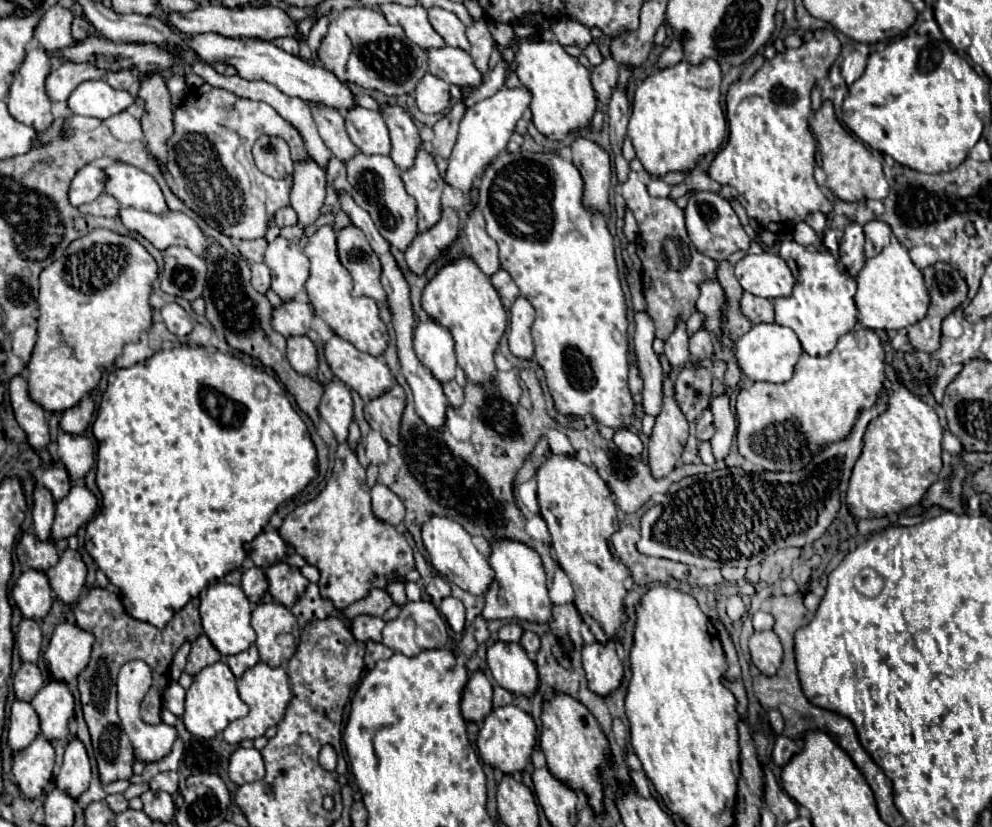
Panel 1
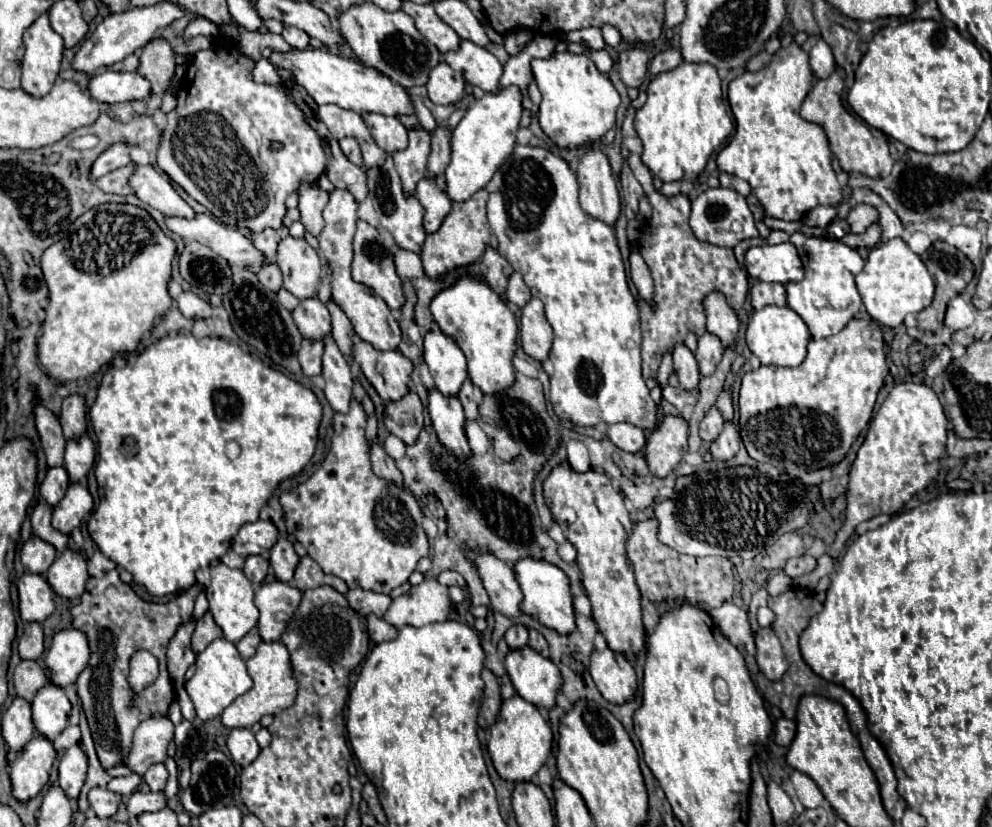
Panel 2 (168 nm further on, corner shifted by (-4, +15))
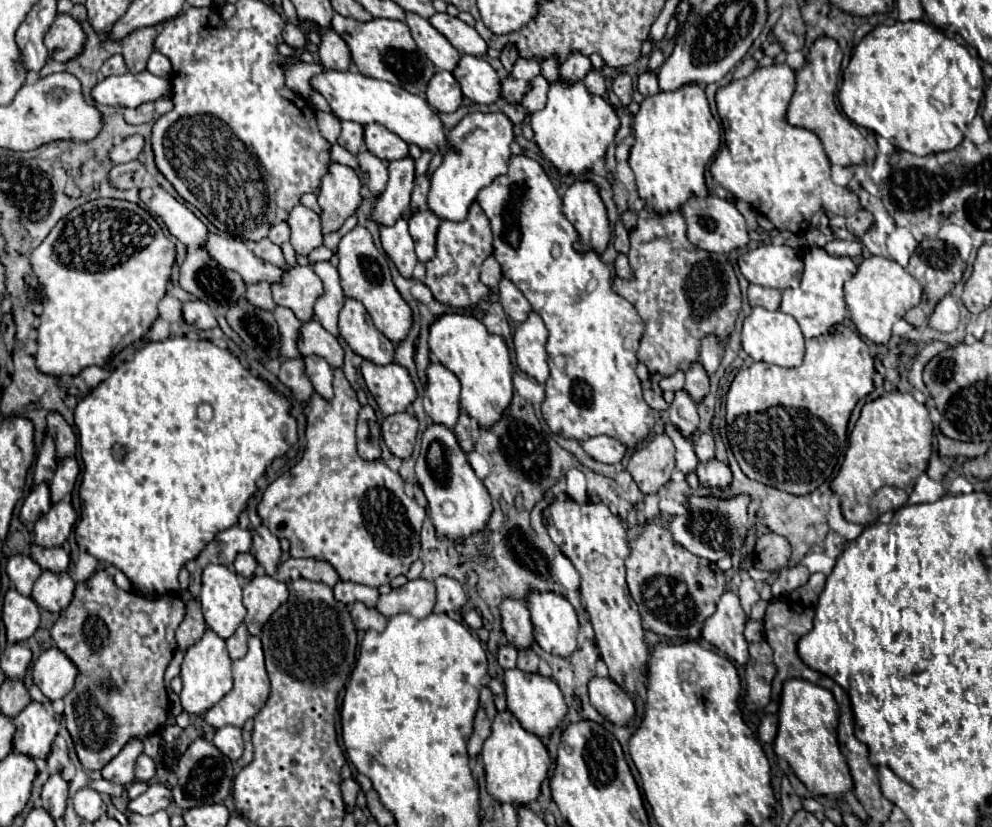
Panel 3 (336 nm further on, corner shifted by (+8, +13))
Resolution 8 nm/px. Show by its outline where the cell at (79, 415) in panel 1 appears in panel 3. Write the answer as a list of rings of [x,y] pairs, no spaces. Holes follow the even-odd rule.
[[[56,411],[48,415],[48,433],[52,435],[52,439],[56,443],[56,453],[58,453],[60,459],[68,457],[68,455],[74,455],[76,435],[74,435],[72,427],[64,421],[64,417]]]

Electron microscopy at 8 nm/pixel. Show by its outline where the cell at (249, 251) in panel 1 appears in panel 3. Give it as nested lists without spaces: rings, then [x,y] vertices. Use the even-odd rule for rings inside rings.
[[[266,237],[260,239],[260,241],[256,241],[256,243],[252,243],[250,249],[256,253],[256,257],[260,257],[260,259],[276,265],[276,267],[284,267],[284,265],[286,265],[280,247],[274,245],[274,243],[272,243],[270,239],[266,239]]]

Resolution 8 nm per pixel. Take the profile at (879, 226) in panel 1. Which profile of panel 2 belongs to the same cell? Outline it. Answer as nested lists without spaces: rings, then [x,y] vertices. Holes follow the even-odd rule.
[[[874,223],[874,225],[868,227],[866,233],[862,233],[862,235],[852,235],[852,233],[848,233],[842,241],[848,243],[852,249],[856,249],[856,247],[860,247],[860,249],[872,249],[872,247],[880,241],[880,225]]]

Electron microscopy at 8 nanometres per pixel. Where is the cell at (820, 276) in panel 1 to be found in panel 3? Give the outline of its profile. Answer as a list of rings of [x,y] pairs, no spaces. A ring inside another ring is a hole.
[[[812,247],[804,255],[804,273],[798,289],[786,289],[782,291],[782,303],[780,311],[792,315],[804,337],[820,337],[828,333],[828,329],[836,323],[842,323],[846,317],[846,303],[844,303],[844,293],[842,285],[856,273],[856,265],[850,257],[834,257],[826,253],[822,247]]]

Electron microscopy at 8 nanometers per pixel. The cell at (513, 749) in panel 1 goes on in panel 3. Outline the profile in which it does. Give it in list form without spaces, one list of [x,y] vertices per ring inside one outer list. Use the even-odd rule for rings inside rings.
[[[506,709],[498,711],[492,723],[492,733],[482,747],[484,771],[486,771],[486,789],[500,803],[528,805],[536,801],[540,793],[540,783],[546,779],[550,769],[550,755],[538,735],[526,731],[520,721]]]

